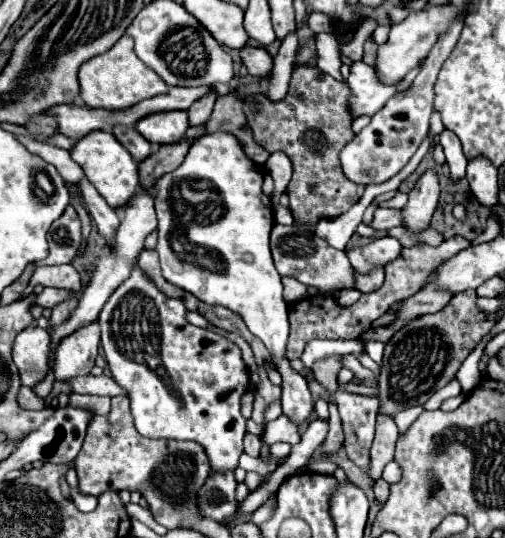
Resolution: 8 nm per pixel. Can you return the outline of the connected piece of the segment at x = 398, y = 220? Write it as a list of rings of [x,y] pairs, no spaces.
[[[377,208],[371,226],[377,228],[377,230],[389,230],[393,226],[401,226],[403,224],[401,216],[403,216],[403,210],[397,210],[397,208]]]

